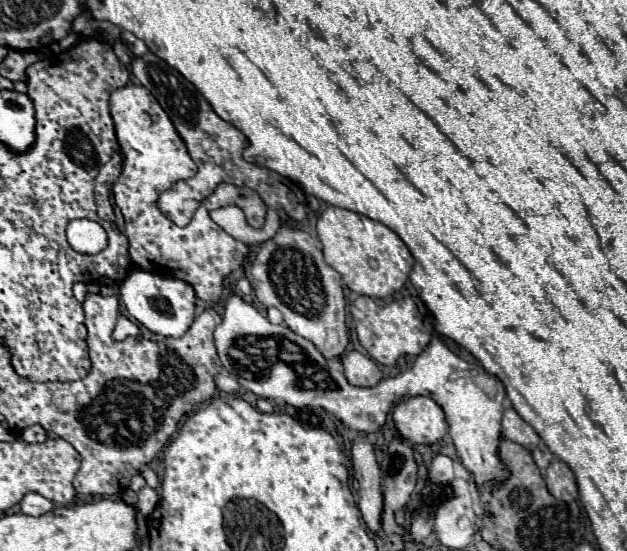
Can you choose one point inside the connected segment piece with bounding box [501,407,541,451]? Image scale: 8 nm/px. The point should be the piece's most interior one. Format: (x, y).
(514, 428)

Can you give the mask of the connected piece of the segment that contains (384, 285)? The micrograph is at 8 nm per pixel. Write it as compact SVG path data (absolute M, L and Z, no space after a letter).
M327 205L317 219L317 235L323 245L325 261L343 277L351 291L369 297L389 297L405 285L413 257L399 235L383 223L349 209Z

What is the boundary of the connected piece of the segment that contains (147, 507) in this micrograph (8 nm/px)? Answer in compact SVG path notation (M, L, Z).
M145 485L145 487L139 491L139 513L141 513L143 517L147 517L147 515L155 509L157 501L159 501L159 497L157 497L155 489L151 489L151 487Z

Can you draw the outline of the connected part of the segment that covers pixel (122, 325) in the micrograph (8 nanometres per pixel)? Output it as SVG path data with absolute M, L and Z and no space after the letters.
M119 315L119 317L117 317L117 327L115 327L115 331L113 331L113 337L115 337L117 341L123 341L125 337L131 337L131 335L139 335L139 327L137 327L129 317Z

